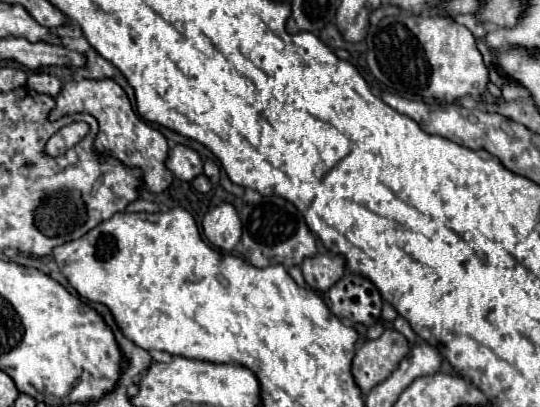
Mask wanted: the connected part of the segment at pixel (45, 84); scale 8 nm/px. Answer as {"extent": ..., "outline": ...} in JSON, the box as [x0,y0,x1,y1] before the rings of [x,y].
{"extent":[28,72,62,96],"outline":[[[34,72],[34,74],[28,76],[28,88],[36,90],[36,92],[40,92],[40,94],[58,96],[58,92],[62,90],[62,82],[60,82],[56,76]]]}

